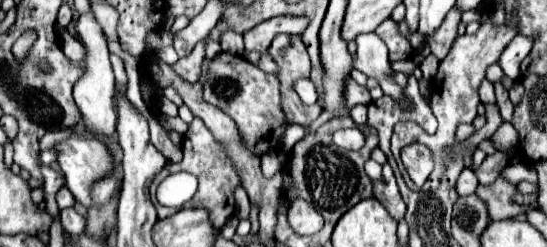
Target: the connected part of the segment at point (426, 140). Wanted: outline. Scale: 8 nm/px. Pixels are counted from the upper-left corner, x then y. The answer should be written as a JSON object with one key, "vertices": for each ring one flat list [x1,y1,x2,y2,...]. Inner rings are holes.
{"vertices":[[512,16,510,22,506,22,504,26,496,26,492,22,492,18,486,18,486,22,480,26,480,30,476,34,464,34,456,40,454,48,450,50,450,54,440,62,440,68,438,68,438,74,436,78,432,80,432,96,430,96,430,108,438,120,438,132,434,135,428,135,418,124,412,124,412,122,400,122,396,124,394,128,394,136,392,136,392,154,396,158,396,162,404,176,404,181,408,184,408,188,412,190,418,190,418,192,430,192,434,190,438,184,440,184,440,176,443,176,446,171,447,163,450,162,449,156,442,152,444,148,452,146,456,140,454,140,454,132,460,124,472,124,472,120,476,118,476,110,480,106,480,98,478,98,478,86,480,82,484,80,486,76,486,68,494,62,498,62,502,50,512,42,512,38,518,34,518,18],[417,142,428,146,430,152,432,152,432,160,435,162,435,168,432,170,429,178,426,180,421,188,418,188,410,178,408,178,408,172,404,167,400,158,400,150,406,146,406,144,412,144]]}

